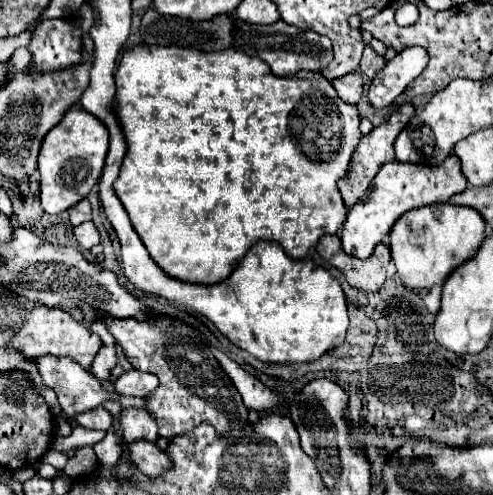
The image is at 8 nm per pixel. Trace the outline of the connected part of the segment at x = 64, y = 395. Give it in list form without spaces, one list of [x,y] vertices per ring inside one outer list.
[[[44,356],[44,358],[34,358],[32,362],[36,362],[36,368],[40,370],[40,376],[42,376],[42,382],[44,386],[48,386],[50,390],[56,392],[58,396],[58,402],[64,410],[64,414],[68,414],[68,418],[74,418],[76,414],[80,412],[86,412],[86,410],[92,410],[96,406],[100,406],[104,400],[118,400],[122,404],[122,408],[128,408],[128,406],[134,406],[134,408],[144,408],[144,400],[142,398],[132,398],[132,396],[120,396],[120,394],[110,394],[106,392],[100,382],[88,374],[78,362],[72,362],[72,358],[52,358],[52,356]]]

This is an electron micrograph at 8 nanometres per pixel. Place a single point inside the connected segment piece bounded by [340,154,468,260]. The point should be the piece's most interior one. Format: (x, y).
(398, 188)

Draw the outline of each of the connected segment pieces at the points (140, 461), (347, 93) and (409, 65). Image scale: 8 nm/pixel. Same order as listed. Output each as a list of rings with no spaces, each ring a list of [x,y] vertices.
[[[130,442],[126,446],[136,468],[140,468],[150,478],[164,474],[172,466],[170,458],[164,454],[164,450],[158,450],[154,442]]]
[[[352,72],[352,74],[344,76],[344,78],[332,80],[334,90],[336,90],[338,96],[340,96],[344,102],[348,102],[348,104],[356,104],[356,102],[360,100],[360,96],[362,96],[362,84],[364,84],[364,82],[362,82],[360,72]]]
[[[412,46],[396,54],[396,58],[386,62],[386,66],[374,76],[368,92],[370,104],[376,110],[390,106],[408,88],[408,84],[422,74],[426,66],[428,50],[422,46]]]

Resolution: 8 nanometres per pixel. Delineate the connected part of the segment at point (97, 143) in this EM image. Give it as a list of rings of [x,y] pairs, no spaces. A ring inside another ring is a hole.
[[[70,108],[62,122],[52,128],[40,148],[40,200],[46,214],[60,214],[78,204],[102,176],[104,158],[108,152],[108,130],[82,108]]]

